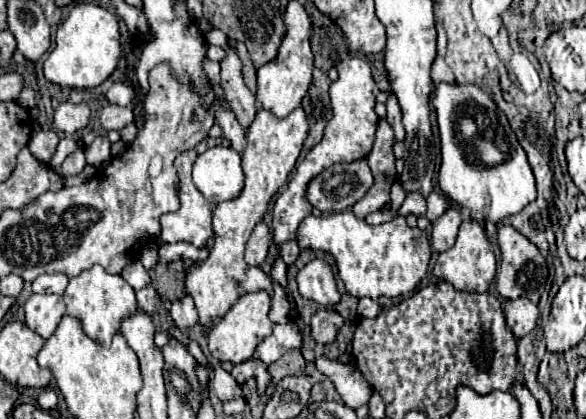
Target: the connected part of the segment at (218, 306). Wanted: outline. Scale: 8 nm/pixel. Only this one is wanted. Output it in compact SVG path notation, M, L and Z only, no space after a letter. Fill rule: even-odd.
M302 107L294 109L288 117L276 119L270 111L260 109L254 123L246 133L246 149L242 151L242 169L244 169L244 187L236 199L218 203L212 213L214 225L214 247L208 259L186 275L186 291L192 295L196 309L200 313L200 323L206 327L210 321L220 321L236 299L250 291L274 293L272 279L262 269L248 269L244 261L244 245L258 221L264 219L270 199L278 189L288 181L290 171L296 165L296 159L302 151L302 143L308 135L308 121Z

